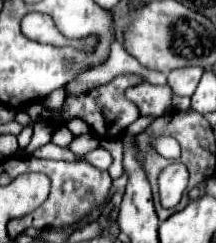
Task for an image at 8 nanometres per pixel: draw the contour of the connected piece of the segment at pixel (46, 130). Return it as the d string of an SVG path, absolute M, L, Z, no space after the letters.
M36 121L32 127L34 127L34 137L32 137L30 145L26 147L26 153L32 153L34 149L50 143L50 139L52 139L52 129L48 127L46 121Z

